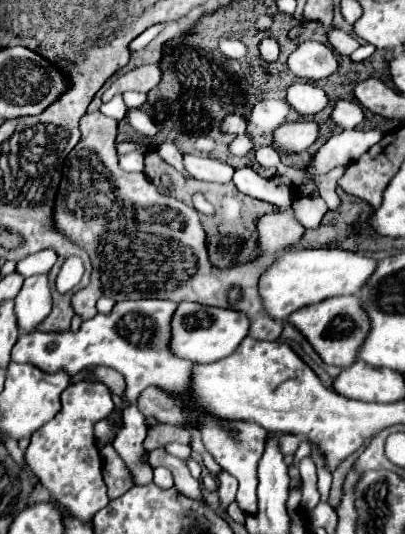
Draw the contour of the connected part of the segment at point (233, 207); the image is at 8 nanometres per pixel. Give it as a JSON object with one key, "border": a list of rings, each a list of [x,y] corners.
{"border":[[[194,181],[194,183],[186,183],[184,189],[176,191],[174,197],[178,197],[180,201],[184,201],[186,205],[192,205],[192,193],[202,191],[206,195],[206,199],[214,205],[214,215],[202,215],[202,227],[206,231],[206,249],[208,249],[208,257],[210,263],[214,267],[222,267],[228,269],[234,265],[234,239],[236,239],[236,265],[244,265],[250,263],[254,259],[258,259],[260,249],[258,249],[258,217],[266,215],[266,213],[276,213],[278,207],[270,205],[266,201],[254,199],[254,197],[246,197],[242,193],[236,191],[236,187],[232,183],[204,183],[204,181]]]}

